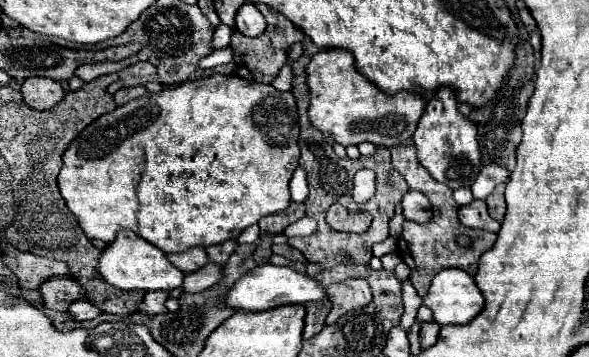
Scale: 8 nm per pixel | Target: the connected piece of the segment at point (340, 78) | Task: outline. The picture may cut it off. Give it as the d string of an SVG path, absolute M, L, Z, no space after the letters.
M344 49L318 51L306 65L306 85L310 91L310 123L318 131L330 133L336 143L344 147L364 141L370 141L378 147L406 145L412 139L416 123L426 107L426 101L418 95L404 91L386 95L378 91L376 85L372 85L364 75L356 71L354 57Z

